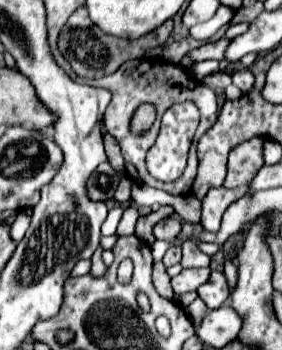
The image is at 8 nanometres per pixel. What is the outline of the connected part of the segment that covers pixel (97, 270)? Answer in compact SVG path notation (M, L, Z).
M97 248L91 258L91 261L92 267L90 273L96 278L103 276L108 267L104 264L102 260L102 248Z

